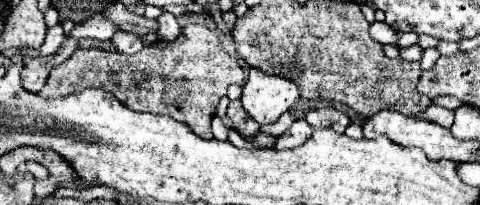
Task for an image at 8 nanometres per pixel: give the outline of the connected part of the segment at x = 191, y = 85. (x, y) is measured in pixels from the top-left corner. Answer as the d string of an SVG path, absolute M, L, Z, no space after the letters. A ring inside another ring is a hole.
M189 23L181 32L185 34L178 36L177 40L157 40L133 56L101 48L79 48L69 60L49 72L49 78L39 94L45 98L57 98L91 86L103 88L135 112L167 114L187 124L197 136L211 140L211 120L217 104L227 94L229 84L245 84L243 70L239 62L223 50L215 30L203 24Z

